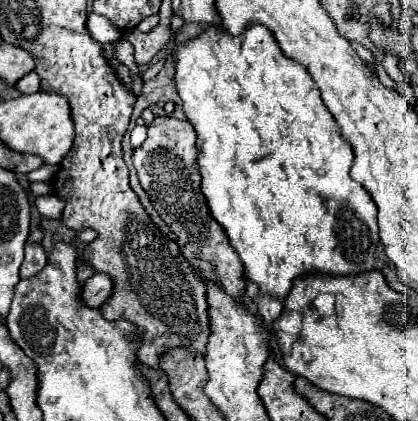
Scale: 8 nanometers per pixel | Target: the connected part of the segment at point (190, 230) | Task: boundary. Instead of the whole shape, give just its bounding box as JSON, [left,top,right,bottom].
[134,116,246,302]

